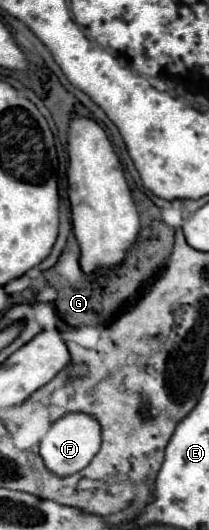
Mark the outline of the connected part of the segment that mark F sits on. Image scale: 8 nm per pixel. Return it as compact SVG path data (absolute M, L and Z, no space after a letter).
M73 412L51 424L45 440L39 446L39 456L43 458L43 464L49 472L63 478L63 476L71 476L83 470L95 458L95 454L99 452L99 446L101 446L99 422L89 414Z

